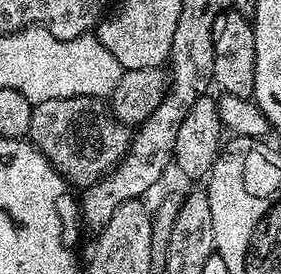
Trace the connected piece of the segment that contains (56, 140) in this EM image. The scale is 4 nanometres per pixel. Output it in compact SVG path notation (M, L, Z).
M98 96L49 98L34 105L29 122L29 140L63 179L82 190L112 172L127 155L132 133L111 113Z

